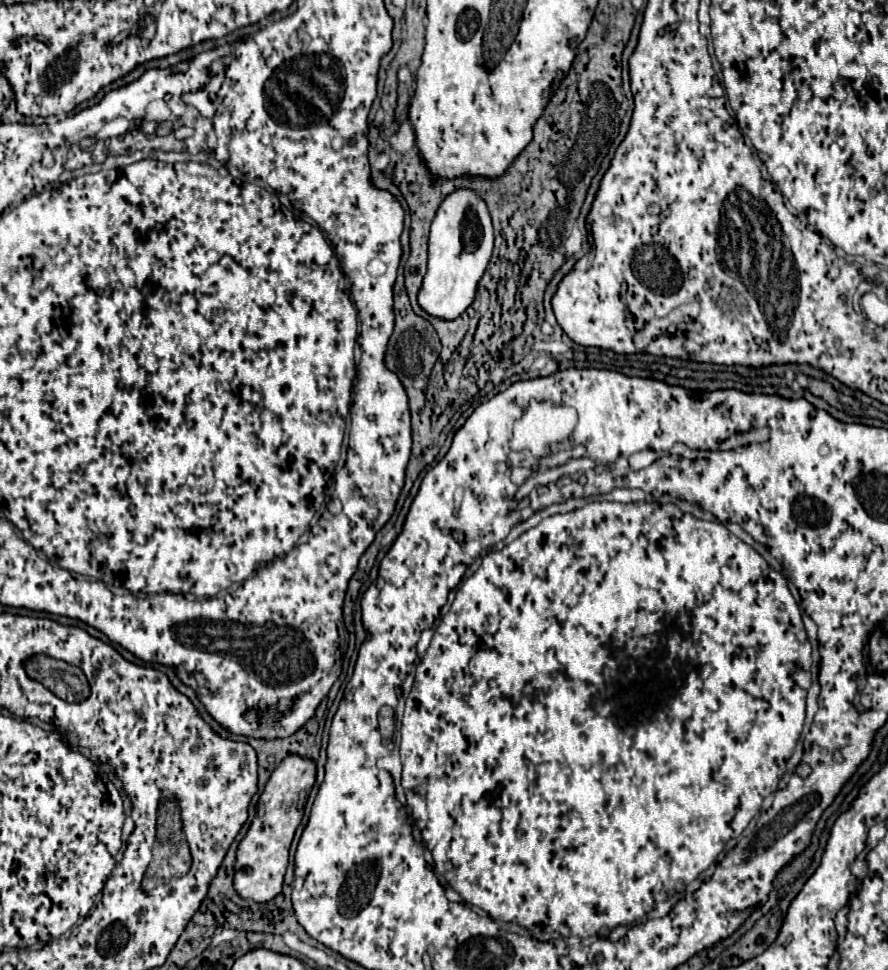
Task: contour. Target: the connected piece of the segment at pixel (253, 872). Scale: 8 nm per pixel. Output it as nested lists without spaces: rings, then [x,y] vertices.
[[[288,756],[272,772],[266,782],[266,790],[258,800],[258,814],[254,816],[246,836],[240,840],[234,864],[234,888],[236,892],[254,902],[270,902],[282,892],[284,872],[288,866],[288,850],[294,832],[302,820],[306,798],[316,780],[316,764],[302,756]]]

